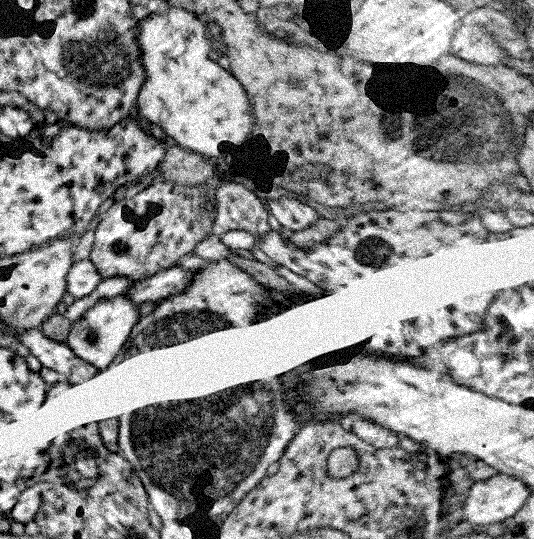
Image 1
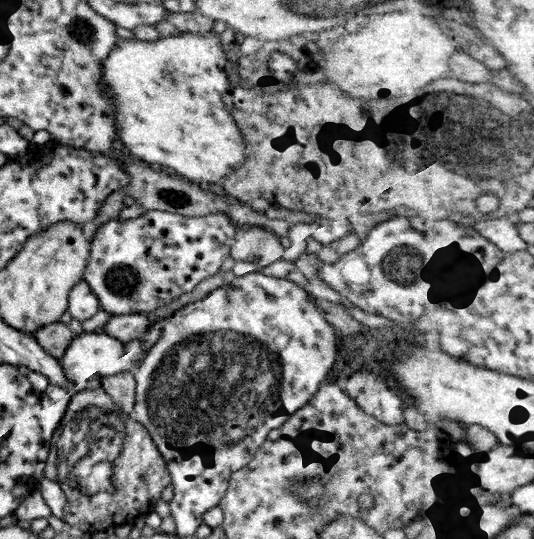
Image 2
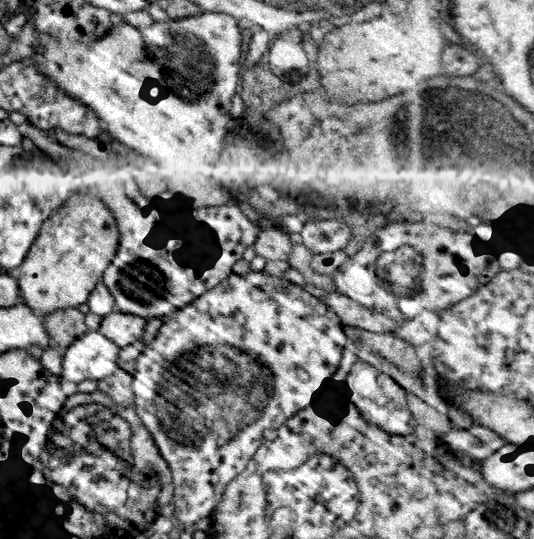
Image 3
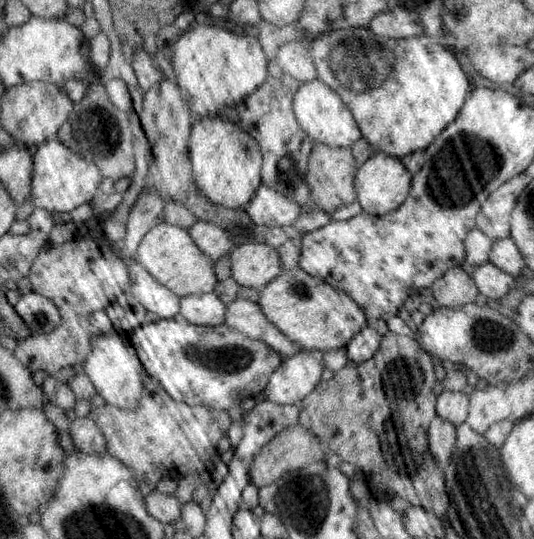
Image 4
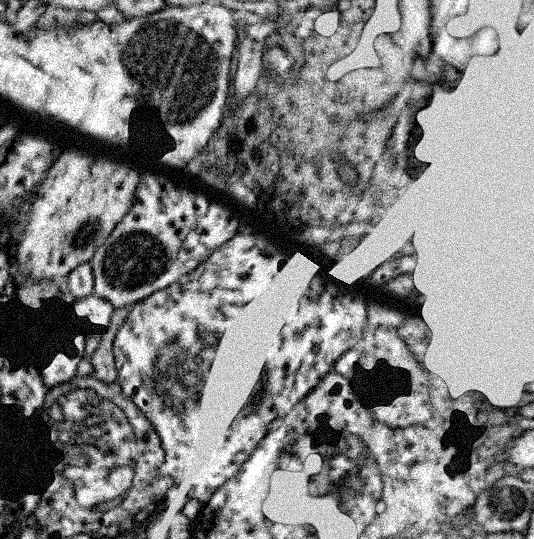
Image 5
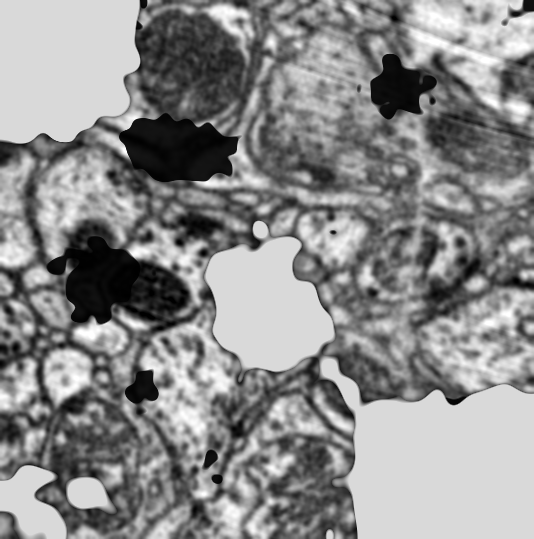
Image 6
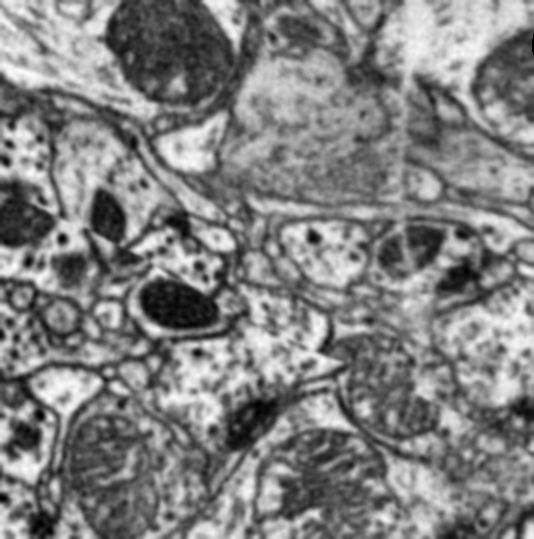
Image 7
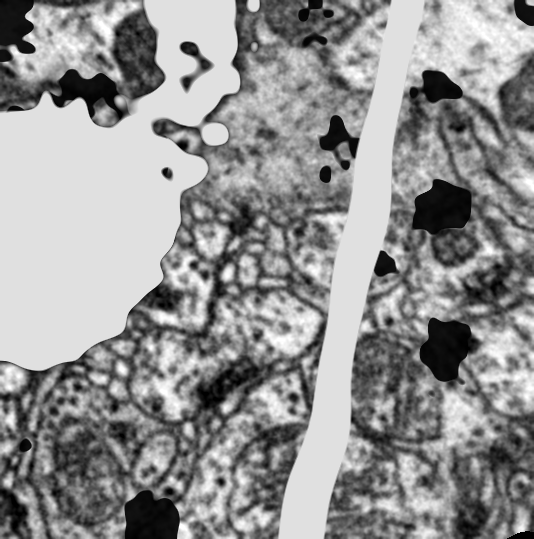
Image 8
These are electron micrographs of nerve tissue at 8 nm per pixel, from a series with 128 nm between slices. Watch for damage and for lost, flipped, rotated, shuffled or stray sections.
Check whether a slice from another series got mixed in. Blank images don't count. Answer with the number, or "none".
4

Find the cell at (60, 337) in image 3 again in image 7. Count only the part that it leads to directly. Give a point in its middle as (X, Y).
(60, 317)

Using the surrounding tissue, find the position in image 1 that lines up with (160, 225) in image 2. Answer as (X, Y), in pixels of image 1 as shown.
(156, 196)

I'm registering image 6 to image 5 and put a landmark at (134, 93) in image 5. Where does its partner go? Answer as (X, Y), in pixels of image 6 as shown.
(151, 84)

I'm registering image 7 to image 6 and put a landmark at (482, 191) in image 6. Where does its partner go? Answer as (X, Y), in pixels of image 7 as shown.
(469, 193)

